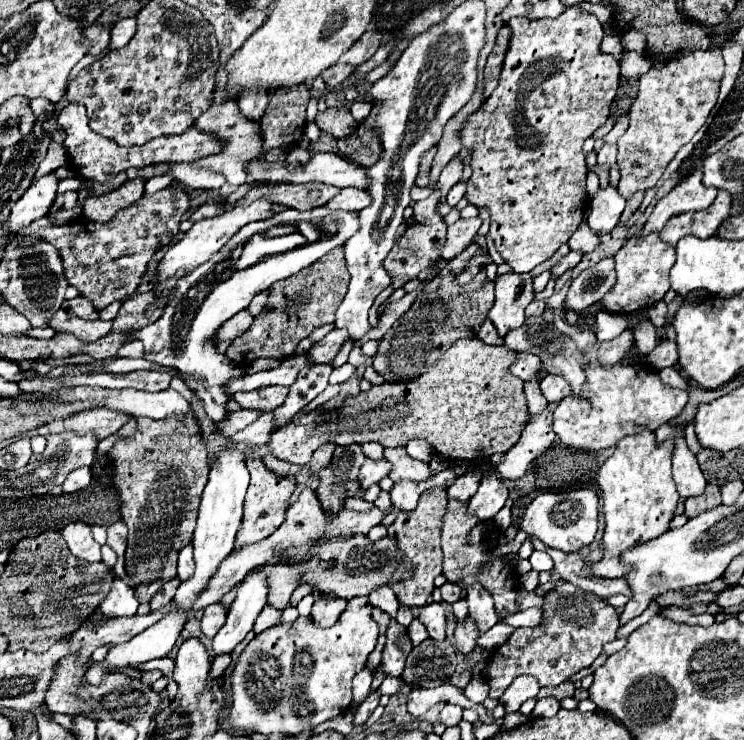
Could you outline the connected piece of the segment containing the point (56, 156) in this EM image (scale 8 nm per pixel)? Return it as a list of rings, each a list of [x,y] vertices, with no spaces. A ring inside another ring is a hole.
[[[53,142],[53,144],[49,146],[49,152],[47,152],[45,160],[39,164],[39,170],[37,170],[35,180],[41,178],[41,176],[45,176],[45,174],[49,174],[49,172],[53,172],[53,170],[57,170],[57,168],[63,166],[63,164],[67,164],[67,150],[65,150],[63,144]]]

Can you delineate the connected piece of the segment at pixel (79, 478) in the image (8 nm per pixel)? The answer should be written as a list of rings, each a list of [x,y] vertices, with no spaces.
[[[77,468],[63,482],[63,492],[71,494],[75,490],[81,490],[81,488],[89,486],[89,484],[91,484],[91,468]]]

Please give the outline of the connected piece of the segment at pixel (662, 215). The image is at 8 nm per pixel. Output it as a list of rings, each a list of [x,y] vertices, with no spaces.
[[[699,168],[691,176],[681,180],[669,194],[665,194],[657,202],[649,222],[643,226],[641,236],[646,236],[649,232],[659,232],[671,216],[677,216],[689,210],[705,210],[707,206],[711,206],[717,192],[715,188],[703,186],[701,176],[703,176],[703,170]]]

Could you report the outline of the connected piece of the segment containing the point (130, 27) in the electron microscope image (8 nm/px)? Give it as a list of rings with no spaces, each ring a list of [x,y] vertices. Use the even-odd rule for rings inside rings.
[[[123,18],[113,26],[113,38],[111,38],[111,48],[123,48],[125,44],[129,44],[129,40],[133,38],[137,28],[137,18]]]

